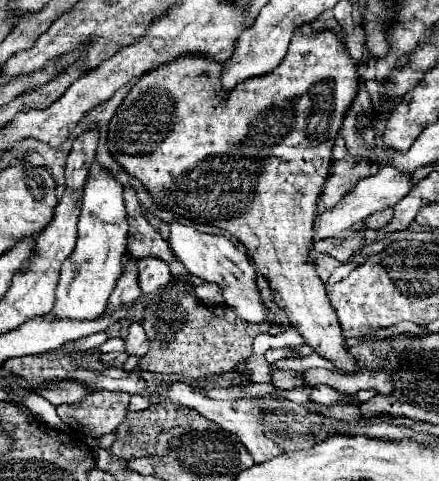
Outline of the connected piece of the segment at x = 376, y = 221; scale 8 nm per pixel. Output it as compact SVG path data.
M387 207L385 211L367 217L357 229L359 229L359 231L375 231L375 229L383 229L383 227L387 227L387 223L389 223L391 219L393 219L393 207Z

